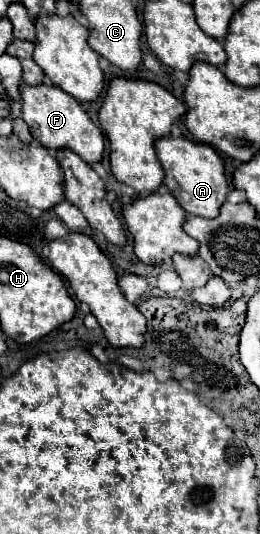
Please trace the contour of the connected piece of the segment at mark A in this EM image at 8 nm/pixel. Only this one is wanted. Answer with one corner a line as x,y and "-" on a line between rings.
159,137
155,141
155,151
157,157
163,165
165,179
163,185
167,191
177,199
177,203
189,213
189,215
199,215
213,219
219,215
219,207
225,203
225,197
229,193
229,183
225,177
225,167
217,151
209,145
193,143
187,137

